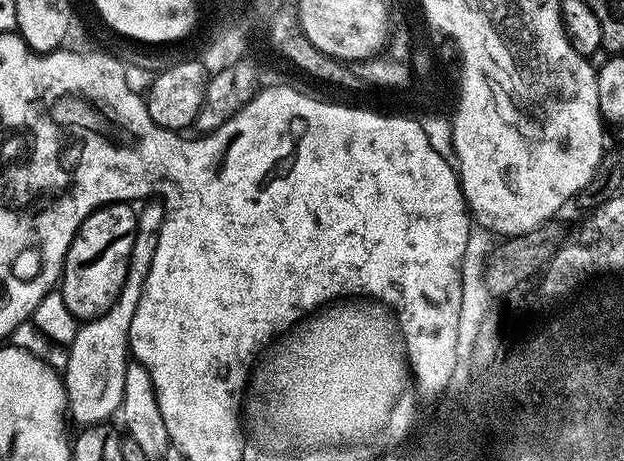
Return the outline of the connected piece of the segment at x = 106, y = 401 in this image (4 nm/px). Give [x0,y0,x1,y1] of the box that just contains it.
[62,206,163,428]

